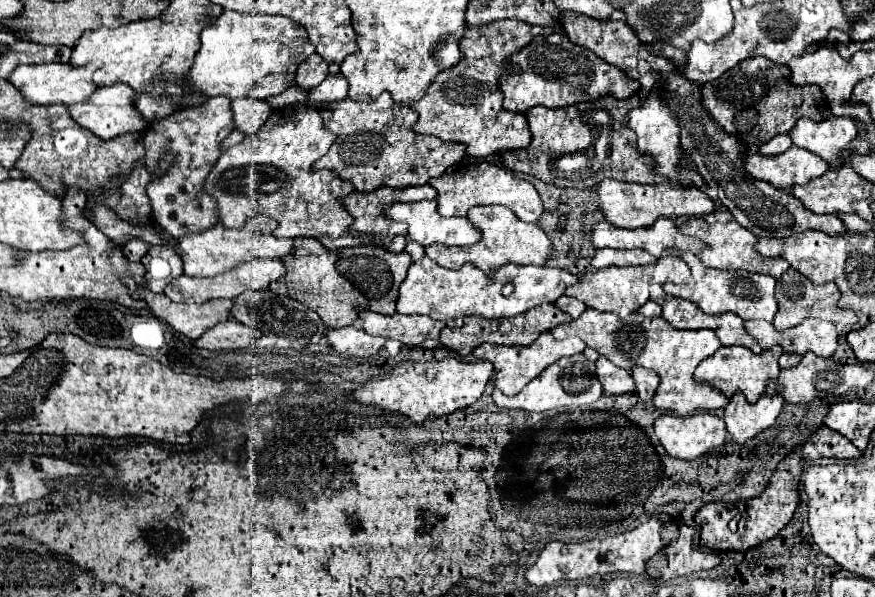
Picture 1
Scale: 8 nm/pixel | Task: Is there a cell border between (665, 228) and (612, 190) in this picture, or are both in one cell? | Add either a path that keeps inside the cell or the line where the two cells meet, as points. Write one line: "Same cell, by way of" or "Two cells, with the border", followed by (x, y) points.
Two cells, with the border (601, 219), (607, 220), (609, 223), (612, 223), (617, 227), (622, 227), (625, 229), (638, 229), (649, 228), (659, 217), (671, 218)

